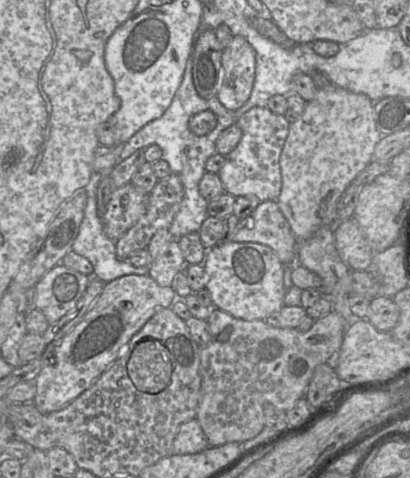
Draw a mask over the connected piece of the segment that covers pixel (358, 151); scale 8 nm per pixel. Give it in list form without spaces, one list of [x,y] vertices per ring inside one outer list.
[[[333,84],[319,89],[315,98],[306,104],[303,114],[290,124],[280,154],[282,186],[276,202],[299,242],[307,240],[323,226],[335,226],[341,195],[373,160],[375,146],[381,138],[374,121],[374,102],[364,94],[353,93]]]

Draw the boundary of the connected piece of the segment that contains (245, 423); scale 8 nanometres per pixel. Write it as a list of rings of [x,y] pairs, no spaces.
[[[214,307],[206,322],[211,340],[200,347],[201,396],[195,418],[201,425],[209,447],[229,442],[241,443],[257,436],[265,427],[265,403],[271,403],[285,412],[290,410],[299,399],[305,397],[315,368],[336,356],[347,329],[347,321],[333,310],[316,319],[306,332],[300,332],[297,328],[275,328],[264,320],[246,321]]]

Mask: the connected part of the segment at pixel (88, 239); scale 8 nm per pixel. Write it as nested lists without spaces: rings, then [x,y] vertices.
[[[94,184],[88,188],[88,197],[79,232],[72,250],[85,257],[93,266],[93,276],[107,283],[121,276],[148,275],[148,266],[135,267],[116,255],[116,241],[108,238],[97,214]]]

